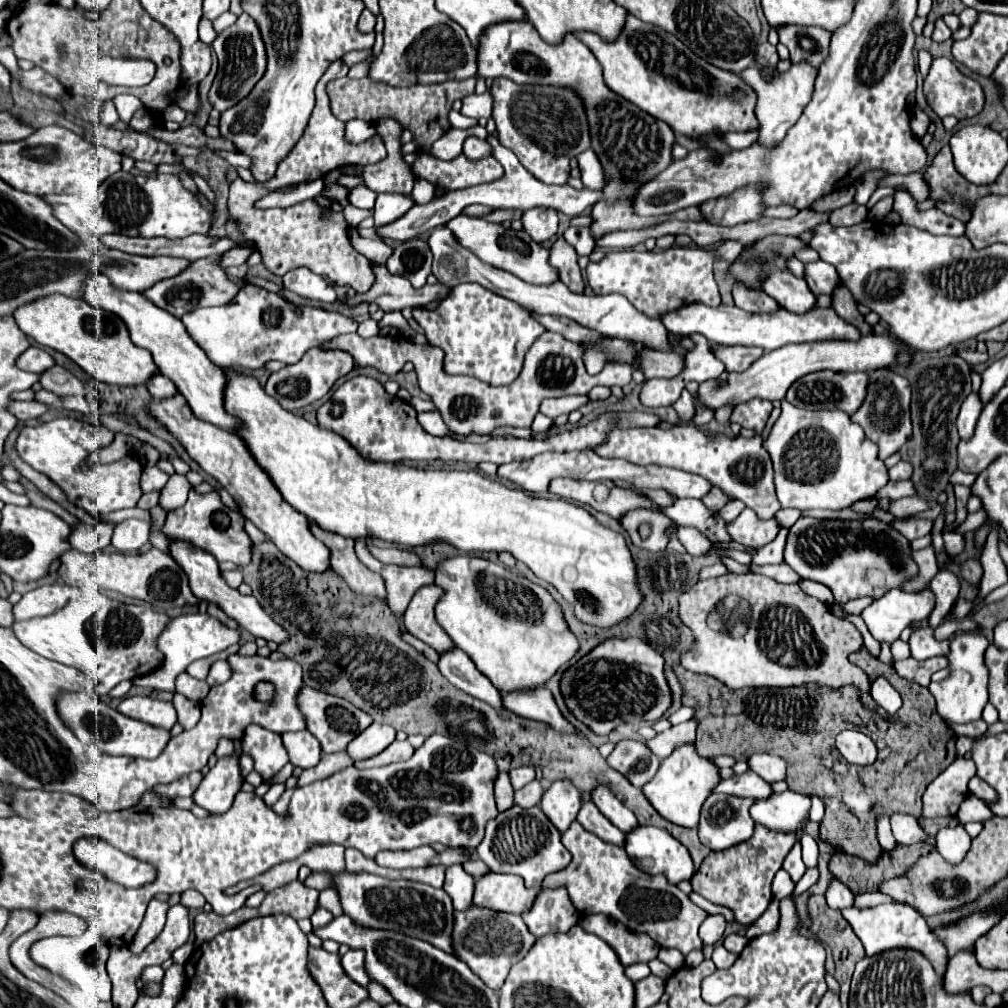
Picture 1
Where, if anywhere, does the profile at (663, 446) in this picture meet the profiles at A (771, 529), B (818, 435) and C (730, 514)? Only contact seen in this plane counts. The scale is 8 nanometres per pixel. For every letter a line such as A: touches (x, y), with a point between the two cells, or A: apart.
A: touches (757, 515)
B: touches (773, 473)
C: touches (740, 501)

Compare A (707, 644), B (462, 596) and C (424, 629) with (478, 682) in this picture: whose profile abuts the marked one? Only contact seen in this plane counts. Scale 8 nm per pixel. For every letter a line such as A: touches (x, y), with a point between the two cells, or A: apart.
A: apart
B: touches (478, 669)
C: touches (447, 650)

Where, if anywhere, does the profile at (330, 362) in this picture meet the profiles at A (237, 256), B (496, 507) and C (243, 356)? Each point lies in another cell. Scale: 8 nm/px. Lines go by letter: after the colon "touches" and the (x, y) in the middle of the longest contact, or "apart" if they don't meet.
A: apart
B: touches (276, 400)
C: touches (305, 353)

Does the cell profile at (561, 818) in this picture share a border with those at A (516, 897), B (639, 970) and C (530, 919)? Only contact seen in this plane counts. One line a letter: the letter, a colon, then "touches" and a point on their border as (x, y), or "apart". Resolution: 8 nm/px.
A: apart
B: apart
C: apart

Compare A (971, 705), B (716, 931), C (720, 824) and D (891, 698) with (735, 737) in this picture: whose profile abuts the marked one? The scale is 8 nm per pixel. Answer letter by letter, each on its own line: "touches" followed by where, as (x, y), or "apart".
A: touches (936, 708)
B: apart
C: apart
D: touches (894, 687)

